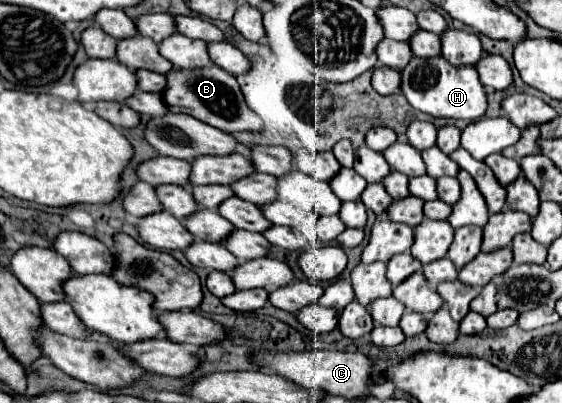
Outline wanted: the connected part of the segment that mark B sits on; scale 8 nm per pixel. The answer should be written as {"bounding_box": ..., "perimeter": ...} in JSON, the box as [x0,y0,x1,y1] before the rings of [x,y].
{"bounding_box":[163,64,261,132],"perimeter":[[[207,64],[203,68],[193,70],[169,70],[167,72],[167,88],[163,92],[165,104],[169,108],[185,108],[187,114],[195,116],[197,120],[215,126],[223,132],[241,132],[241,130],[261,130],[261,118],[247,108],[247,102],[241,94],[241,88],[235,76],[221,70],[217,64]]]}

